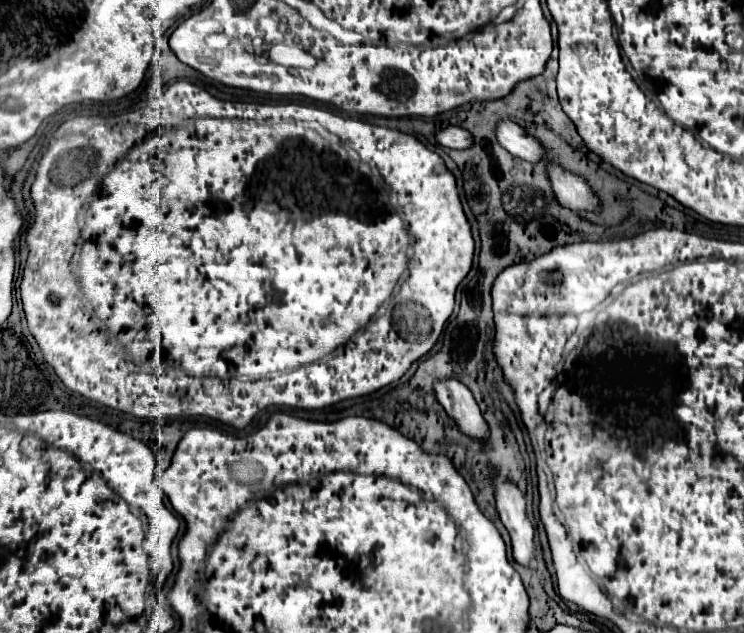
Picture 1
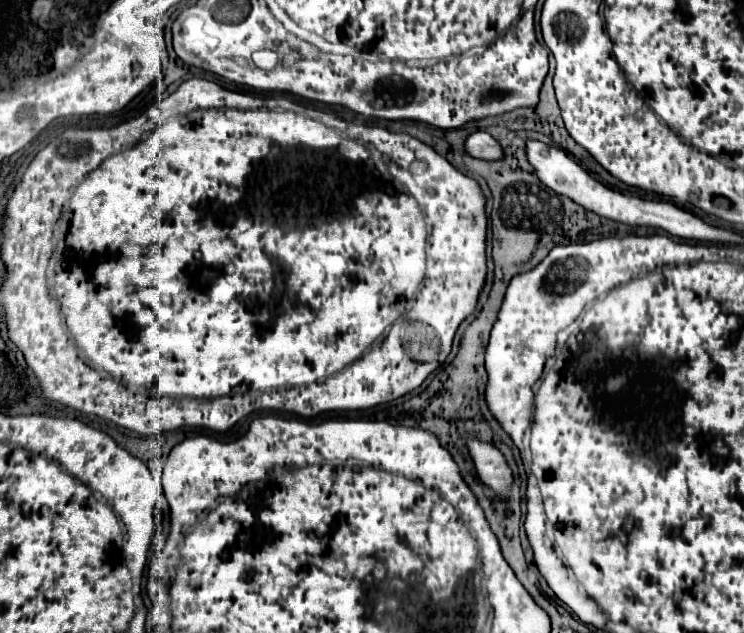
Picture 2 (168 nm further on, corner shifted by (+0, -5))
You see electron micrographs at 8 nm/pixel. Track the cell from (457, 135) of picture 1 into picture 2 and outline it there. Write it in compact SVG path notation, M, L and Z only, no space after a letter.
M476 132L468 136L466 150L470 156L482 158L482 160L502 160L504 158L504 150L500 142L494 140L488 132Z

